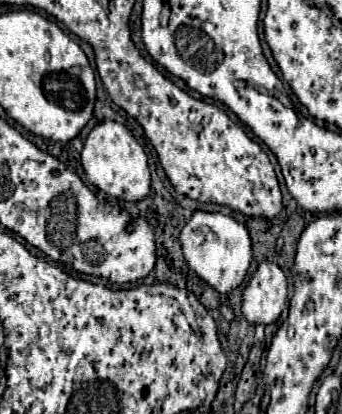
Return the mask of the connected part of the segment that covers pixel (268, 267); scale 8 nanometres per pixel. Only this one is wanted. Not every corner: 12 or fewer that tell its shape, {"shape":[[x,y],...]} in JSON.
{"shape":[[263,261],[243,291],[249,323],[273,323],[287,301],[279,265]]}

